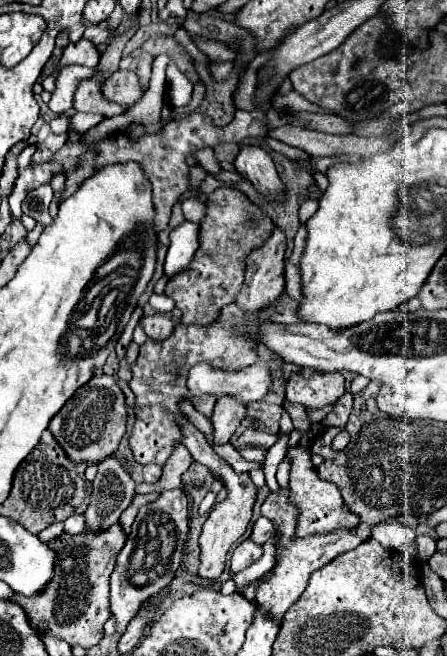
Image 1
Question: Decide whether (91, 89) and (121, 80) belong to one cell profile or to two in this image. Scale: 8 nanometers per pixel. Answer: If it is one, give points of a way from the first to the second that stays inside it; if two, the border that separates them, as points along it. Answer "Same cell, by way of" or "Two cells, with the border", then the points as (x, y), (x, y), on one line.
Two cells, with the border (106, 76), (104, 79), (104, 84), (102, 85), (103, 96), (109, 102), (121, 104), (121, 106), (123, 106), (123, 108), (127, 110)

